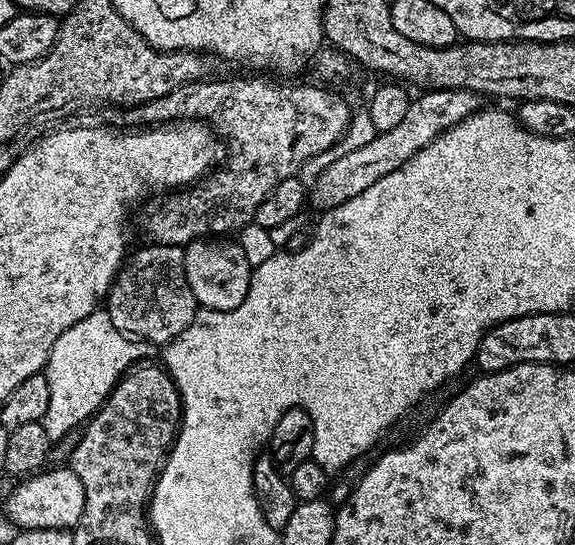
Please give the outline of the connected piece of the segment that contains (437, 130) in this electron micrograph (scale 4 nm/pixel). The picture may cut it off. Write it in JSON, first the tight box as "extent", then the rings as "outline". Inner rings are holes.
{"extent":[307,89,483,211],"outline":[[[431,89],[418,93],[421,94],[418,97],[416,94],[410,100],[407,115],[403,115],[403,123],[399,123],[399,127],[391,127],[391,131],[370,136],[366,145],[346,148],[345,154],[330,169],[323,170],[314,179],[313,185],[311,181],[307,189],[310,206],[314,205],[317,211],[328,211],[347,203],[347,199],[355,199],[355,195],[363,195],[367,187],[379,183],[383,175],[391,175],[391,171],[403,167],[407,159],[430,145],[439,135],[454,129],[483,105],[482,98],[470,89]]]}

